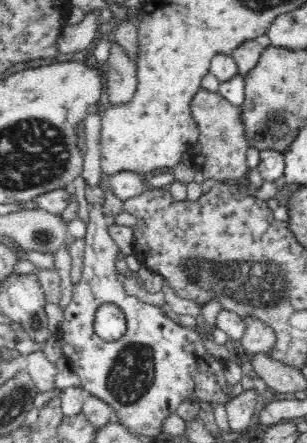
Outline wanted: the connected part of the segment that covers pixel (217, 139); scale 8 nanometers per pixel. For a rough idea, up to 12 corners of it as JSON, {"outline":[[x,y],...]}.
{"outline":[[199,88],[188,150],[205,179],[243,181],[241,107]]}

